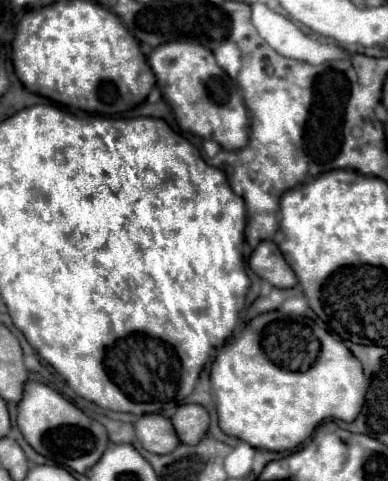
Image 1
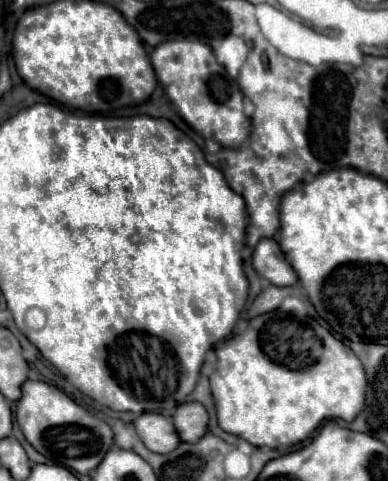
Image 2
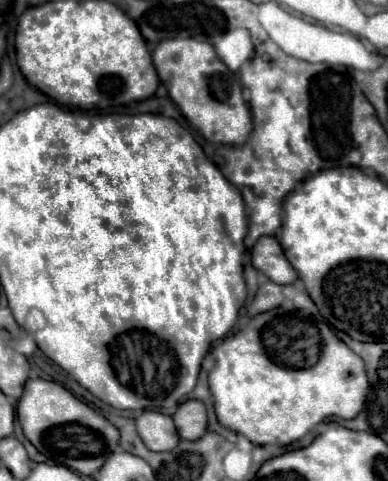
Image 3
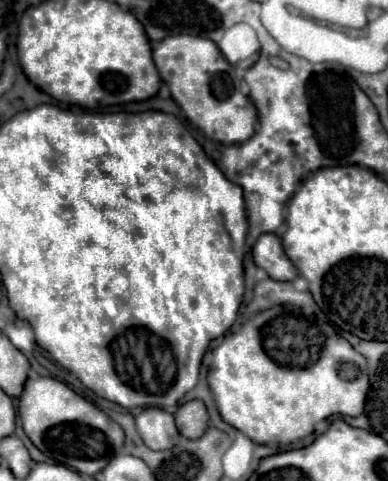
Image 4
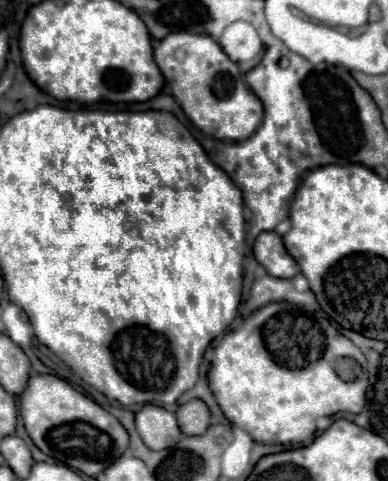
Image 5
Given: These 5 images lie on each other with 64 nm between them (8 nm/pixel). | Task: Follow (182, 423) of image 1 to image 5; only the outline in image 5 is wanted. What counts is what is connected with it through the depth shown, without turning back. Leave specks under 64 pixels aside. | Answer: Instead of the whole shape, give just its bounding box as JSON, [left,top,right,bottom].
[176,400,210,436]

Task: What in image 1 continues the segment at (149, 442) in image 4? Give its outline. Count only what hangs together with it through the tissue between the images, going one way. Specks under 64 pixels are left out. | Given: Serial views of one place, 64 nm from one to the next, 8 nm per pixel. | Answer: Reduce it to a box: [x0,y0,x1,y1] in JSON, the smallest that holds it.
[136,414,178,454]

